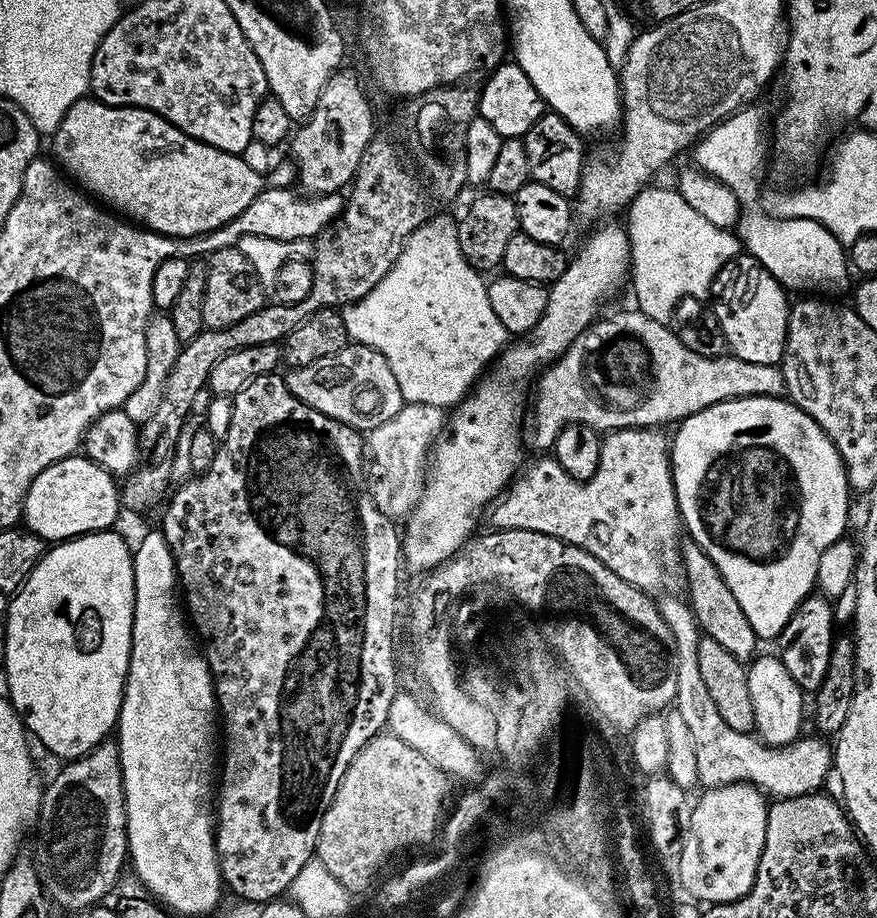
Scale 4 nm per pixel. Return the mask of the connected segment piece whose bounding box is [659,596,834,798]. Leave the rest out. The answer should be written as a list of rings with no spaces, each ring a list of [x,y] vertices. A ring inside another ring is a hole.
[[[668,596],[665,600],[659,601],[659,608],[662,618],[666,620],[667,626],[670,626],[670,632],[673,634],[676,643],[676,665],[678,666],[678,686],[674,693],[674,710],[682,714],[682,719],[686,722],[686,727],[690,730],[690,735],[694,737],[694,755],[698,758],[698,781],[701,785],[708,788],[716,788],[719,784],[754,784],[761,792],[772,798],[783,798],[785,796],[805,796],[807,792],[814,792],[825,787],[824,779],[828,772],[834,768],[834,748],[827,739],[819,735],[807,734],[801,735],[792,741],[791,744],[783,746],[769,746],[763,740],[755,735],[730,730],[726,722],[722,722],[722,714],[718,714],[718,708],[710,699],[710,692],[706,690],[706,682],[702,682],[702,674],[698,671],[698,642],[701,638],[701,631],[696,624],[696,619],[692,609],[688,607],[683,599],[675,600]]]

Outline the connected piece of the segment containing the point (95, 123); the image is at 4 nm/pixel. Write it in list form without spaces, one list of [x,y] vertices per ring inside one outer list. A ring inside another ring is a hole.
[[[95,98],[79,100],[66,110],[50,140],[55,163],[85,193],[147,231],[160,232],[178,240],[185,240],[187,236],[205,236],[207,232],[218,230],[218,226],[226,226],[226,222],[238,218],[238,214],[242,214],[242,210],[246,210],[266,187],[265,177],[255,172],[244,161],[243,155],[235,156],[206,142],[198,142],[178,130],[178,126],[166,122],[166,118],[145,108],[119,108]]]

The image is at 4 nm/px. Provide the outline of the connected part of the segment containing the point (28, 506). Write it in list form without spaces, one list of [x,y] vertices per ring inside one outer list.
[[[77,454],[46,466],[46,470],[30,482],[22,520],[28,531],[38,534],[45,542],[63,542],[73,536],[111,529],[121,512],[118,484],[113,475],[84,454]]]

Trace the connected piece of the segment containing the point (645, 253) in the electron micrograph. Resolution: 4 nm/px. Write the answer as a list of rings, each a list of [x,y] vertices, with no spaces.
[[[649,184],[631,201],[627,210],[626,231],[631,246],[630,285],[634,288],[637,309],[659,322],[668,324],[676,304],[684,298],[707,299],[711,293],[718,270],[741,253],[742,247],[736,234],[727,228],[713,224],[695,211],[682,198],[675,187]]]

